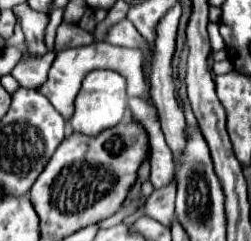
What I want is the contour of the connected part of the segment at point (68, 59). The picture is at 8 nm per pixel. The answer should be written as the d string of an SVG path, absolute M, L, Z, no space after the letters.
M91 44L91 46L81 46L81 48L69 48L69 50L61 50L55 56L55 62L51 66L47 84L43 84L43 88L39 88L39 92L43 96L49 98L49 102L53 104L55 110L59 110L59 114L67 120L67 116L71 116L71 104L81 88L81 80L95 68L109 68L109 70L117 70L125 80L127 80L127 88L131 92L131 96L135 98L143 98L147 102L151 102L149 98L149 86L143 82L143 74L141 74L141 52L139 50L129 50L129 48L119 48L119 46L111 46L111 44Z

